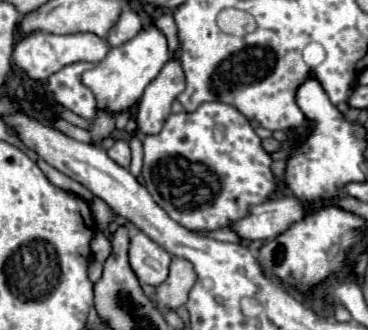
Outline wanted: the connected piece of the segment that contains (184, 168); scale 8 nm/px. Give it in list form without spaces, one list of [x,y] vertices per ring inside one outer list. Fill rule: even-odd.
[[[207,102],[195,112],[171,114],[159,134],[143,136],[143,182],[155,204],[189,230],[217,230],[247,216],[251,204],[261,204],[277,192],[271,174],[271,156],[261,148],[249,120],[229,104]]]

